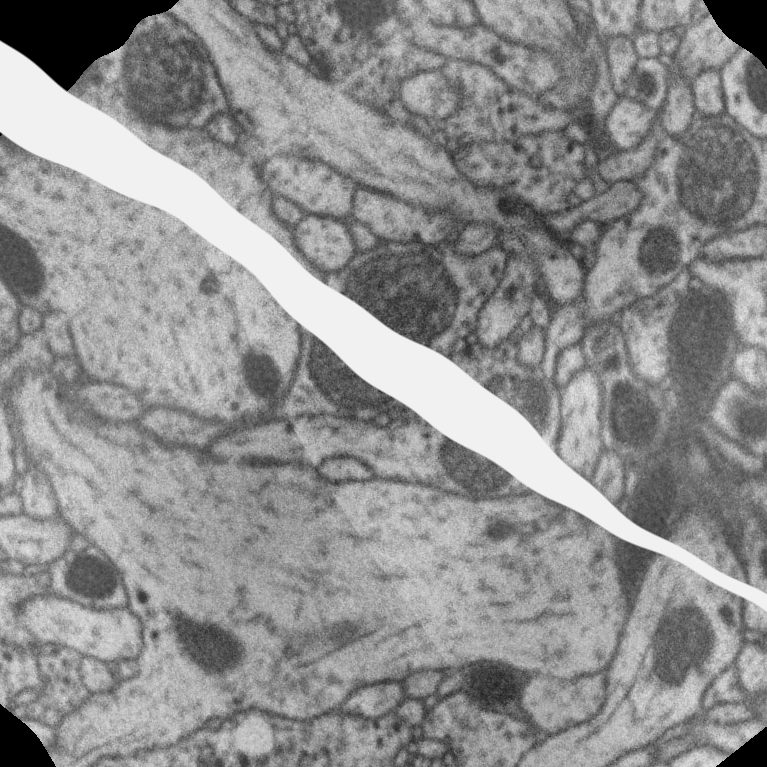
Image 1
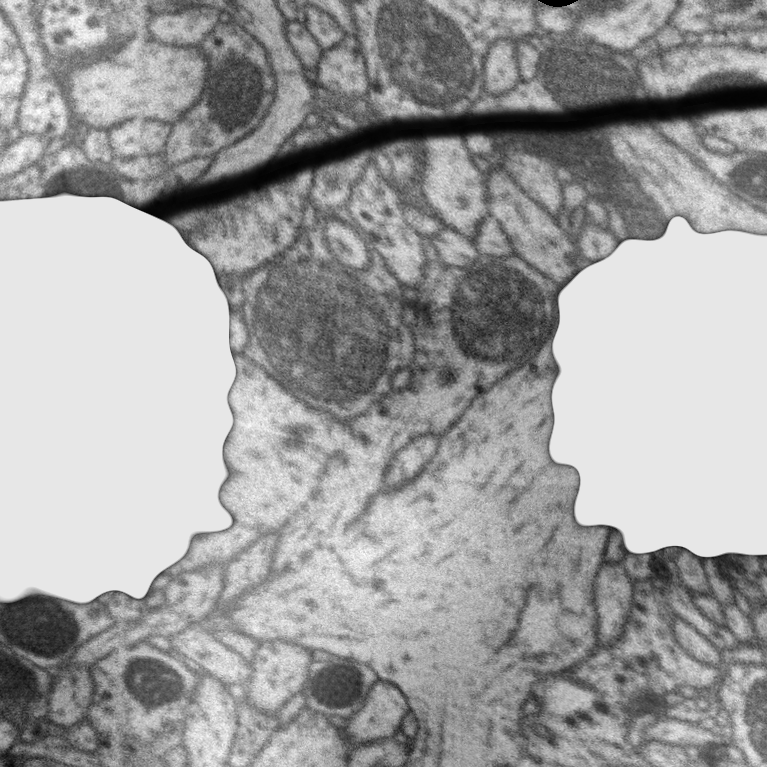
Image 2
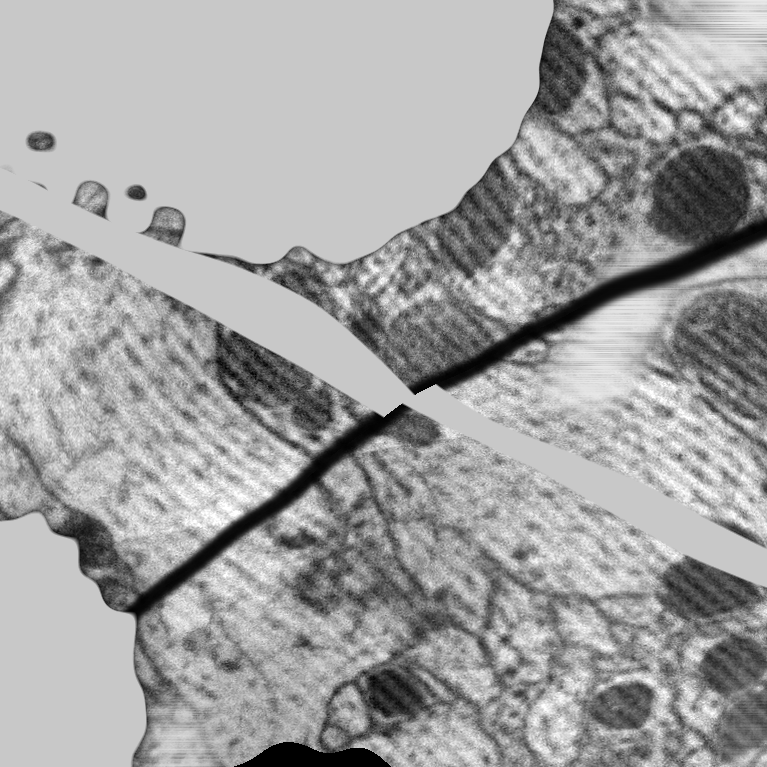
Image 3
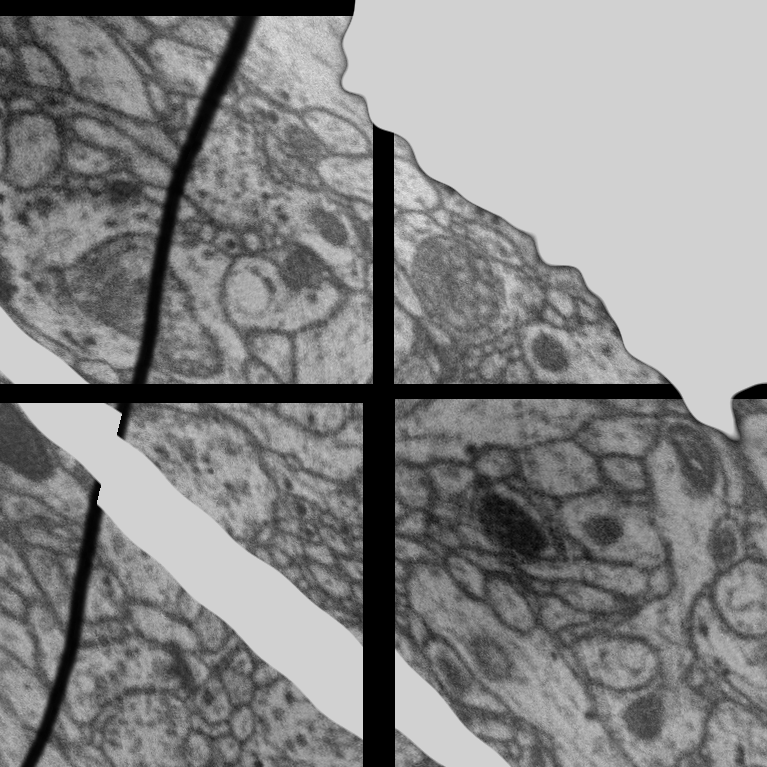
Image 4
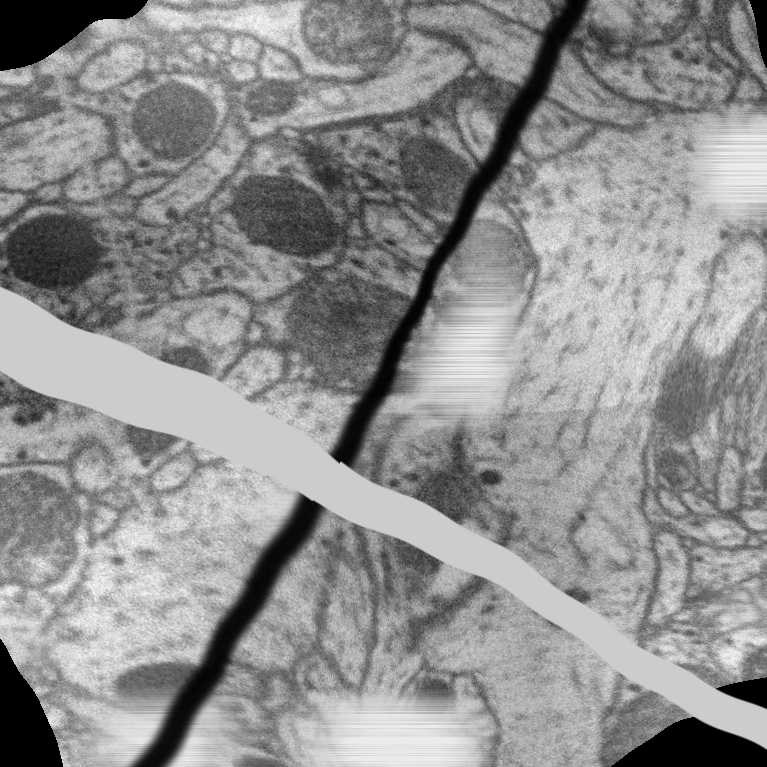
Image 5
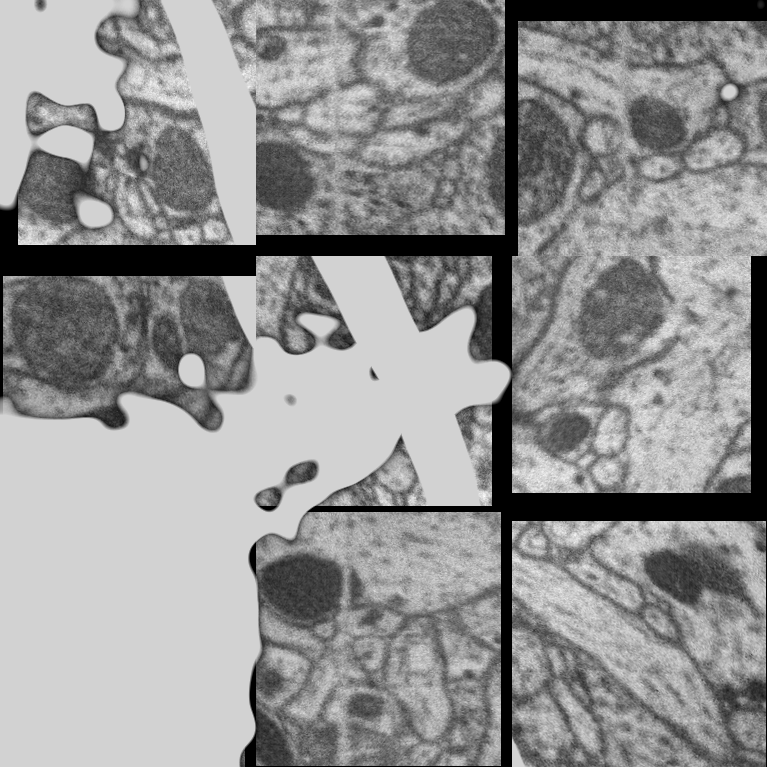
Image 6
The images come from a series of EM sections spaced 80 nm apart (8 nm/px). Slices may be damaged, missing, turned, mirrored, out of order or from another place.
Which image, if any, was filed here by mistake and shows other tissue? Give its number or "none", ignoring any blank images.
4

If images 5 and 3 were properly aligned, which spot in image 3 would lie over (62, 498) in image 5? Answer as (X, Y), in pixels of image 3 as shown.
(681, 329)

